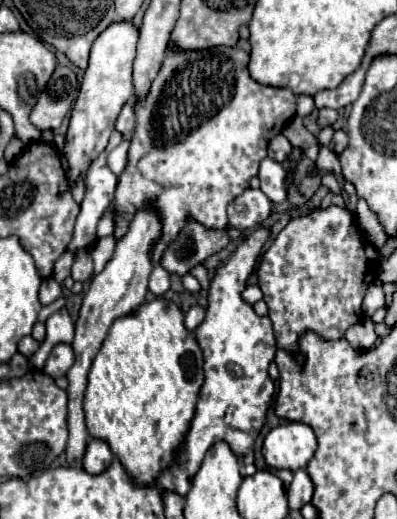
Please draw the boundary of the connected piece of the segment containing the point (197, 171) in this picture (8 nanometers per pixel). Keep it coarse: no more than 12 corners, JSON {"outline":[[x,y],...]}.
{"outline":[[240,47],[168,49],[114,195],[228,227],[296,95]]}

